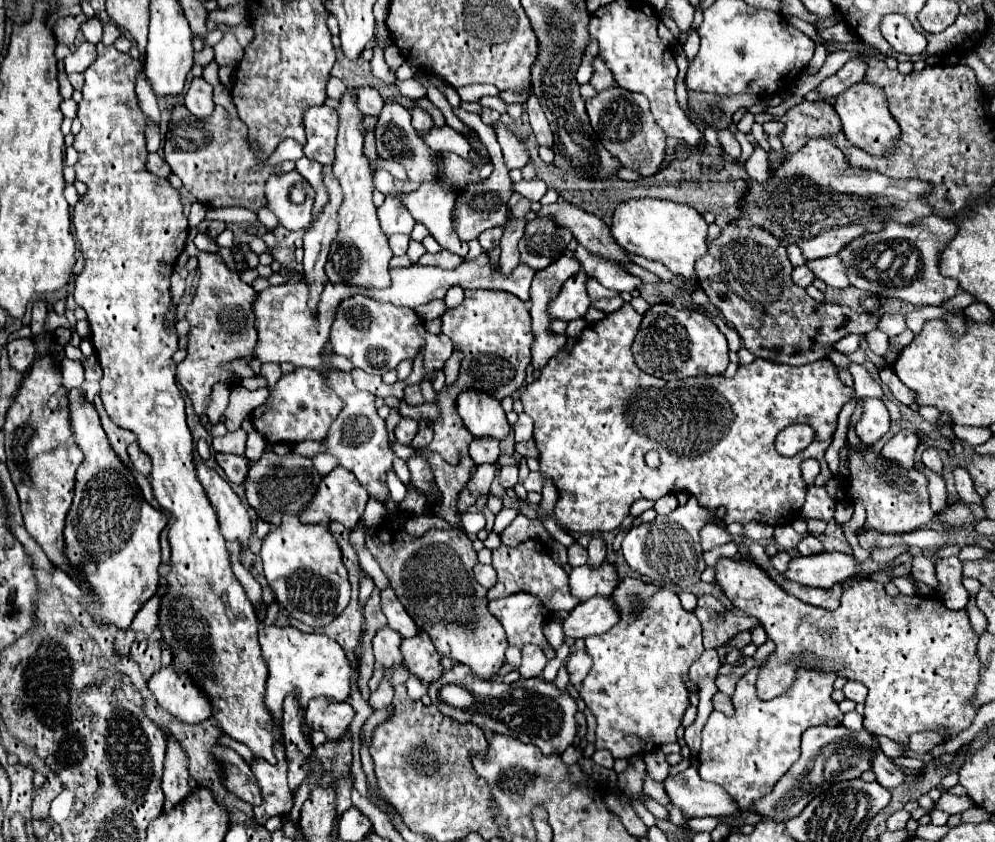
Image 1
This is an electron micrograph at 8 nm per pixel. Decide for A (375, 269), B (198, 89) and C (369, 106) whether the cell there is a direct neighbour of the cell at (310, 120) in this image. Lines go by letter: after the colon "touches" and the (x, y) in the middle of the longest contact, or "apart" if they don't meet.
A: touches (336, 135)
B: apart
C: apart

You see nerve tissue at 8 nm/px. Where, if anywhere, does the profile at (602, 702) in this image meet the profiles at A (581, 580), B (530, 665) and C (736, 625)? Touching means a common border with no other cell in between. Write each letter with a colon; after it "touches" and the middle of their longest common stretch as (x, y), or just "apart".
A: touches (615, 588)
B: apart
C: touches (701, 628)

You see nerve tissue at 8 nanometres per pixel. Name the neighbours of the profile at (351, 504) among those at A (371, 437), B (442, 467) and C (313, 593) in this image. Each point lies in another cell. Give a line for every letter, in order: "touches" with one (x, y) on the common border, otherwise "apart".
A: touches (356, 478)
B: apart
C: touches (310, 523)

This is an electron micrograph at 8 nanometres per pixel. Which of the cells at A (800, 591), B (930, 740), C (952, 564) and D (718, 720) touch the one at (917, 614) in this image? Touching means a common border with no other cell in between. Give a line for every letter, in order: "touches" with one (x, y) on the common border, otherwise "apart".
A: touches (811, 604)
B: touches (925, 731)
C: touches (946, 606)
D: touches (791, 682)

